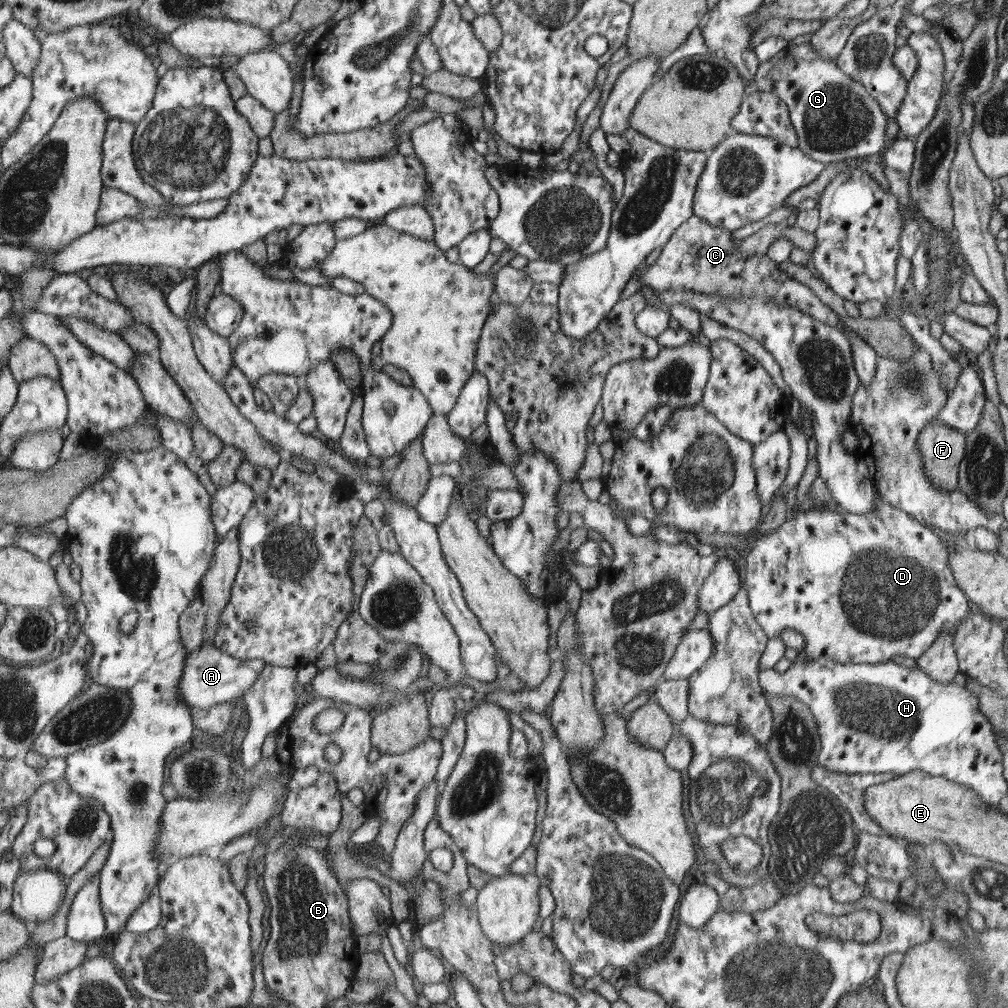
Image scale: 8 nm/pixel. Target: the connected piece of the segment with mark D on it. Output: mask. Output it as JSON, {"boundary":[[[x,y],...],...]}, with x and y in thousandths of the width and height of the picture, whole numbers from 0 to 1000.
{"boundary":[[[869,487],[869,492],[871,492],[871,503],[869,503],[869,507],[867,509],[859,509],[859,511],[851,511],[851,510],[845,510],[843,508],[839,508],[837,506],[822,503],[822,506],[819,506],[819,501],[817,504],[813,503],[808,506],[805,501],[805,506],[803,506],[802,502],[802,508],[798,506],[794,506],[794,508],[789,508],[786,513],[780,516],[774,524],[770,524],[766,528],[766,530],[762,530],[762,532],[754,532],[754,534],[750,534],[750,538],[748,540],[748,543],[746,545],[741,546],[740,550],[740,573],[738,573],[738,581],[737,583],[742,588],[743,593],[743,600],[744,603],[747,605],[748,609],[750,609],[750,614],[755,618],[755,622],[760,625],[761,628],[763,628],[764,631],[771,631],[772,628],[778,625],[786,625],[794,628],[799,635],[799,639],[797,642],[797,647],[800,648],[800,650],[803,651],[803,653],[812,653],[815,651],[819,651],[822,653],[825,653],[829,655],[829,657],[833,657],[835,659],[853,659],[853,658],[872,658],[877,656],[883,656],[885,655],[885,652],[888,650],[895,650],[895,651],[901,651],[901,653],[907,653],[908,655],[911,655],[911,652],[915,651],[915,648],[919,647],[919,644],[927,638],[927,635],[931,634],[931,628],[933,626],[942,626],[942,628],[947,628],[948,625],[950,625],[950,622],[952,622],[952,618],[956,616],[956,612],[962,608],[962,601],[961,601],[961,595],[959,591],[954,587],[954,584],[947,578],[947,574],[945,573],[944,567],[941,565],[942,562],[938,559],[939,555],[939,549],[937,543],[937,540],[933,538],[933,534],[925,528],[925,526],[922,526],[922,524],[915,520],[913,517],[909,516],[905,511],[901,510],[900,508],[897,508],[896,506],[893,506],[892,504],[887,504],[873,489]]]}

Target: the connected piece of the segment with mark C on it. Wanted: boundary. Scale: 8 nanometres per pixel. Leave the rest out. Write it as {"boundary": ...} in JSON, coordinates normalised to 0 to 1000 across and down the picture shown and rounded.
{"boundary":[[[688,212],[680,222],[677,222],[677,225],[669,229],[649,262],[629,271],[627,278],[633,276],[637,280],[637,285],[645,285],[648,288],[693,290],[693,292],[700,292],[703,296],[711,296],[715,301],[730,298],[735,290],[739,290],[751,296],[767,296],[775,304],[789,304],[809,317],[836,327],[836,331],[845,340],[843,346],[846,347],[846,359],[852,379],[857,381],[857,385],[861,385],[861,381],[865,379],[870,369],[871,354],[868,347],[848,330],[839,326],[831,313],[819,302],[816,302],[804,286],[788,276],[774,278],[772,261],[762,256],[762,252],[750,252],[738,258],[732,256],[732,239],[734,238],[726,239],[725,233],[726,229],[710,226],[702,222],[698,216],[692,216],[690,212]]]}

